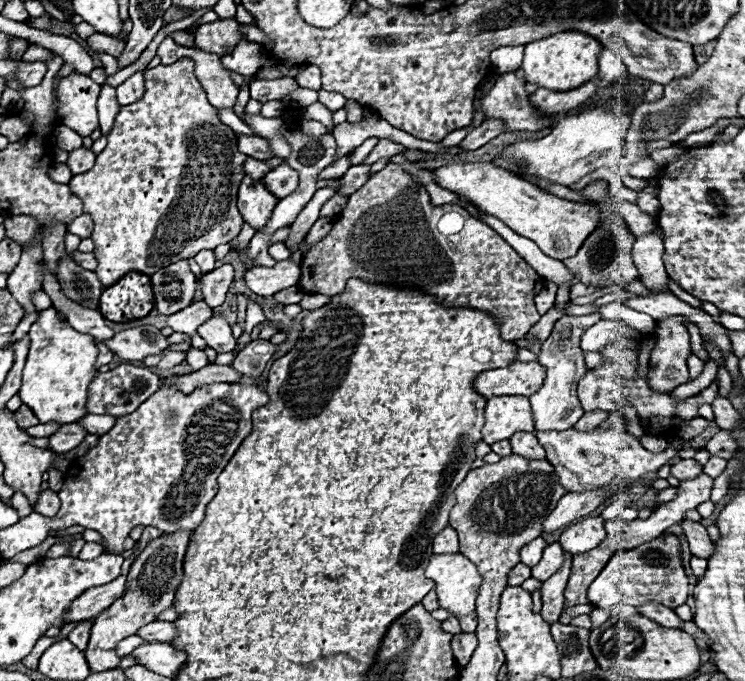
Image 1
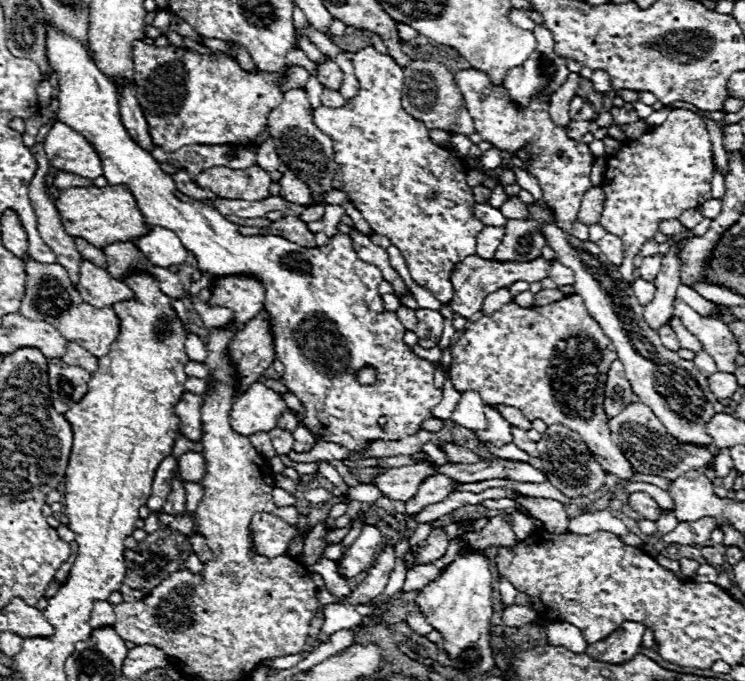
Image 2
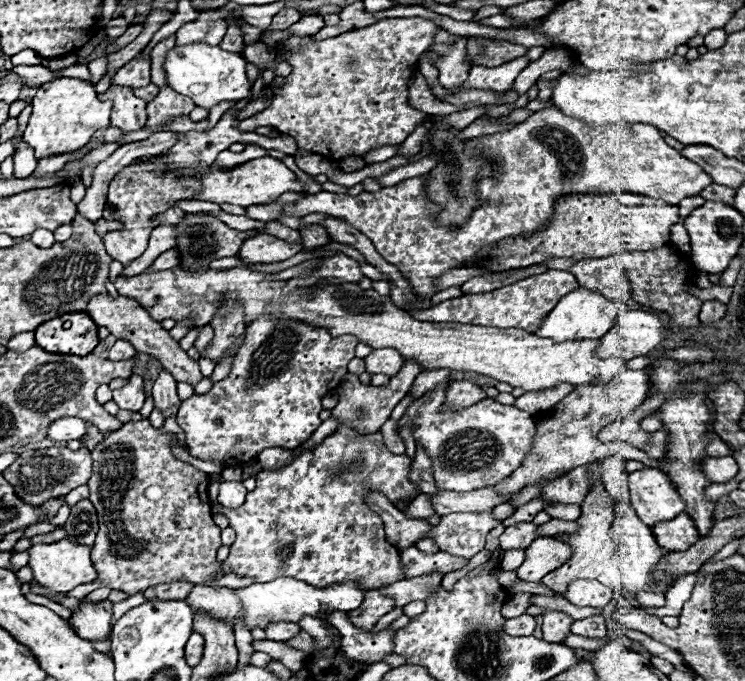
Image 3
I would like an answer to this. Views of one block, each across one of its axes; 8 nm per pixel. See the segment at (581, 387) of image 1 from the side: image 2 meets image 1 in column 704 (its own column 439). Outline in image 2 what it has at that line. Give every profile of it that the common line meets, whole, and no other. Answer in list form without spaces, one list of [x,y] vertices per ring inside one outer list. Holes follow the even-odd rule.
[[[46,24],[46,58],[50,68],[58,74],[58,121],[70,124],[70,128],[82,132],[82,136],[94,144],[94,150],[98,156],[102,156],[102,164],[106,168],[104,178],[110,186],[122,184],[136,196],[136,204],[146,224],[174,230],[182,244],[186,244],[186,250],[196,256],[200,272],[212,276],[250,274],[266,284],[266,308],[262,310],[270,316],[276,358],[286,368],[282,384],[304,402],[304,424],[316,436],[316,440],[336,442],[350,450],[362,450],[366,442],[376,438],[400,440],[412,436],[420,430],[420,422],[432,418],[430,408],[442,400],[442,390],[434,386],[434,366],[430,360],[414,356],[410,346],[402,342],[406,328],[400,324],[396,312],[384,310],[382,296],[378,294],[382,272],[374,264],[362,262],[358,258],[348,234],[336,234],[328,246],[320,248],[302,248],[282,236],[242,236],[238,226],[228,222],[214,206],[202,204],[200,200],[182,194],[176,188],[172,176],[160,170],[160,164],[150,156],[150,152],[142,150],[130,138],[120,120],[116,88],[96,68],[82,42],[68,34],[56,32],[50,24]],[[362,366],[372,366],[376,370],[374,384],[360,386],[354,380],[354,372]],[[380,416],[388,420],[384,428],[378,426]]]

